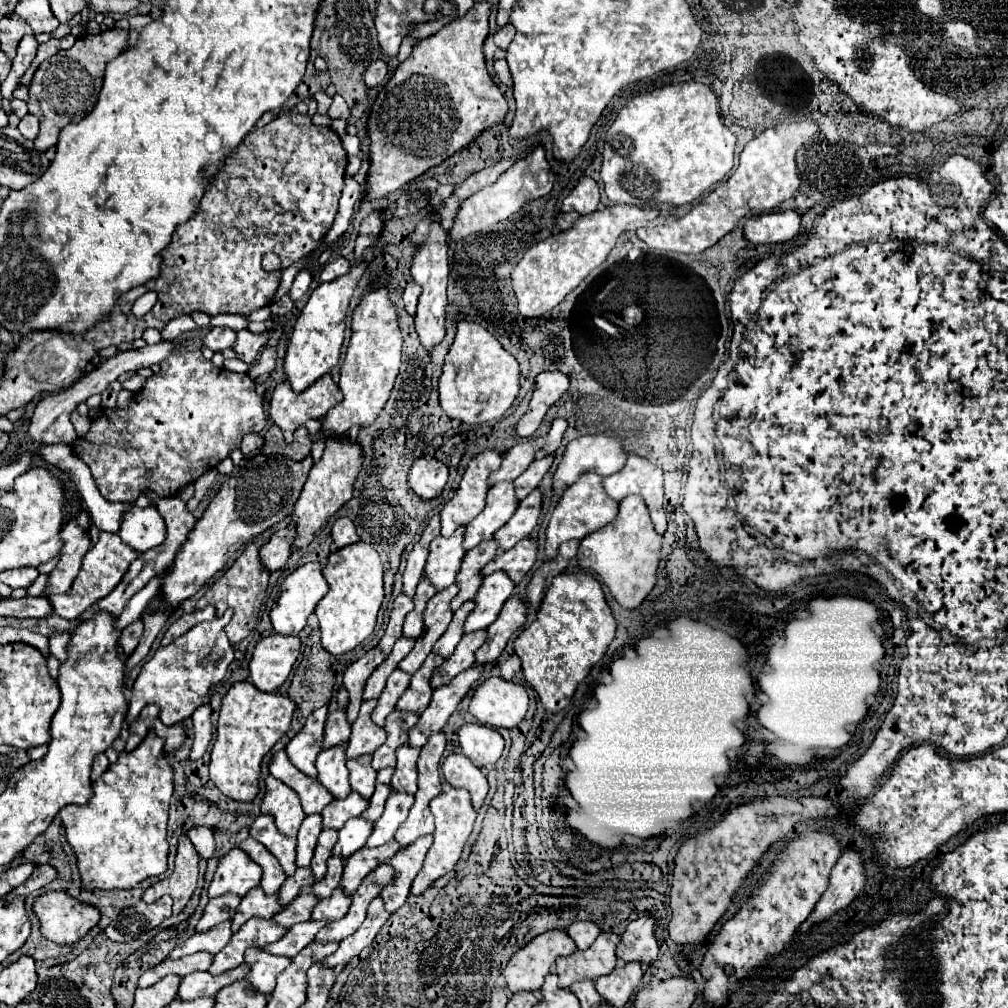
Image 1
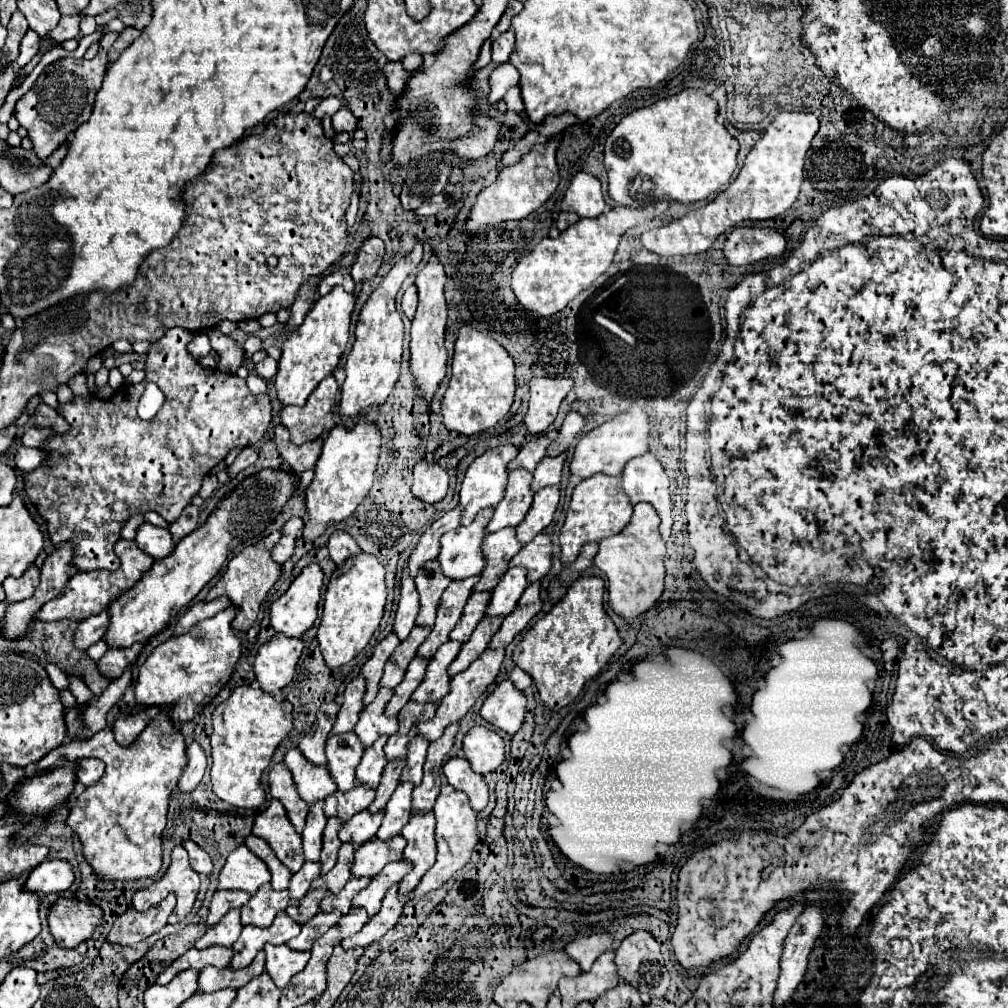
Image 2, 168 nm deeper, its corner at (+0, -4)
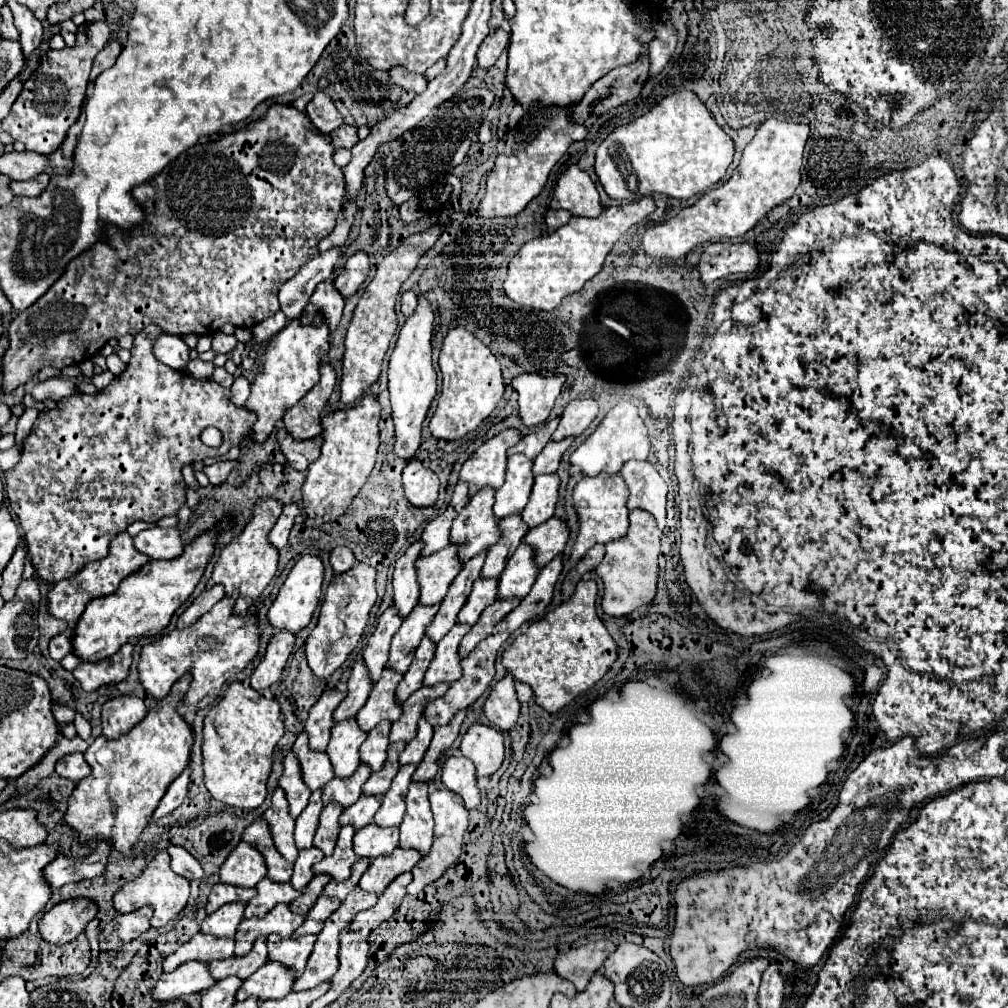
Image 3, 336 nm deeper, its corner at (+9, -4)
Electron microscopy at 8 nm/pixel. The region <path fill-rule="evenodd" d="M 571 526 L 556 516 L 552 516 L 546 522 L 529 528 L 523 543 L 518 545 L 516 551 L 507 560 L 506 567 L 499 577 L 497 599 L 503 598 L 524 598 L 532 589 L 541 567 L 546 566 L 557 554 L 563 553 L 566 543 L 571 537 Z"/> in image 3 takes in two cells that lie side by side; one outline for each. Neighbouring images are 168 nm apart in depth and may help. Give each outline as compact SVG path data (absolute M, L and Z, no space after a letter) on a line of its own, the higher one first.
M556 516L546 522L529 528L523 543L533 546L536 563L546 566L557 554L563 553L566 543L571 537L571 526Z
M519 544L499 577L497 599L524 598L532 589L540 571L533 546Z

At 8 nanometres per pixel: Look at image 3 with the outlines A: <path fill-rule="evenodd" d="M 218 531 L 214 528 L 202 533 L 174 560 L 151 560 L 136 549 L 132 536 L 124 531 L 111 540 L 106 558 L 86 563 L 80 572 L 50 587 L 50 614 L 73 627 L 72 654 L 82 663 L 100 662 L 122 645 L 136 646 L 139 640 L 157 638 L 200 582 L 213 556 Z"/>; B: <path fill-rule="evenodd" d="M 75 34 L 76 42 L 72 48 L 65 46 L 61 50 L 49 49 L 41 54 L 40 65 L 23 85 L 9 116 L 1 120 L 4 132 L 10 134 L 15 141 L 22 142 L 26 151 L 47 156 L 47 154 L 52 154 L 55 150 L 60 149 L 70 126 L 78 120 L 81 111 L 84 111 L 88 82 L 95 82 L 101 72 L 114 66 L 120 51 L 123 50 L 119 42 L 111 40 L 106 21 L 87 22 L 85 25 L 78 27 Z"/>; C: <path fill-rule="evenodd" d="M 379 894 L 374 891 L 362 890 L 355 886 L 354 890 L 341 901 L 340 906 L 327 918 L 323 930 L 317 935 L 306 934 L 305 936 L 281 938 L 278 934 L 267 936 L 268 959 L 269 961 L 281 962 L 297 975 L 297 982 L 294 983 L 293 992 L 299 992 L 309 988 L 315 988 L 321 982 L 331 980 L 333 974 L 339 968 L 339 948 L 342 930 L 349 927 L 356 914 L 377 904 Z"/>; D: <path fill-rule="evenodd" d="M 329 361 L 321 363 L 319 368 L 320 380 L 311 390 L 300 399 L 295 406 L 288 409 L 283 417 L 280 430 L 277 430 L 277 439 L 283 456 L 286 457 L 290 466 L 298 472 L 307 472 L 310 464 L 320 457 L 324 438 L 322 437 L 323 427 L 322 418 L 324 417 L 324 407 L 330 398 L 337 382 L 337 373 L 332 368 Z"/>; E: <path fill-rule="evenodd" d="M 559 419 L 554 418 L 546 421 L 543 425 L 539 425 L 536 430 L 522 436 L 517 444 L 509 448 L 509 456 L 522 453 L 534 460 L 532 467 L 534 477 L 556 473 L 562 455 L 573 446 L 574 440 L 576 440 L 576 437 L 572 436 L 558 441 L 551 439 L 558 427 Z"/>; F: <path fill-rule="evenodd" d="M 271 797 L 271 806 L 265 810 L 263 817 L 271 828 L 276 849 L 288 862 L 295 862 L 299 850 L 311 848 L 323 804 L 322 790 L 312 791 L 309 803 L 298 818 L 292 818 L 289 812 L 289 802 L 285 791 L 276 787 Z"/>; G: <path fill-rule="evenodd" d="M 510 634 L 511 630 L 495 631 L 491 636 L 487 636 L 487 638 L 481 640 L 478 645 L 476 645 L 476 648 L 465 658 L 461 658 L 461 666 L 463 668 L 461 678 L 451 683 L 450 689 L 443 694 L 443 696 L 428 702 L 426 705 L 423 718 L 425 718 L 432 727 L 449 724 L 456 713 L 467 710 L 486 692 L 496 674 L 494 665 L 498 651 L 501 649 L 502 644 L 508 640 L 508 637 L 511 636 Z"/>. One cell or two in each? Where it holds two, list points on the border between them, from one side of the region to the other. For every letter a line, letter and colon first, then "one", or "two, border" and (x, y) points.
A: two, border (150, 560), (140, 569), (131, 573), (114, 591), (92, 599), (72, 626)
B: two, border (110, 38), (92, 61), (88, 76), (89, 81)
C: two, border (317, 935), (303, 972), (297, 977)
D: two, border (281, 425), (298, 439), (307, 439), (318, 434), (321, 435)
E: two, border (551, 439), (542, 449), (533, 459)
F: two, border (295, 818), (293, 838), (298, 850)
G: one

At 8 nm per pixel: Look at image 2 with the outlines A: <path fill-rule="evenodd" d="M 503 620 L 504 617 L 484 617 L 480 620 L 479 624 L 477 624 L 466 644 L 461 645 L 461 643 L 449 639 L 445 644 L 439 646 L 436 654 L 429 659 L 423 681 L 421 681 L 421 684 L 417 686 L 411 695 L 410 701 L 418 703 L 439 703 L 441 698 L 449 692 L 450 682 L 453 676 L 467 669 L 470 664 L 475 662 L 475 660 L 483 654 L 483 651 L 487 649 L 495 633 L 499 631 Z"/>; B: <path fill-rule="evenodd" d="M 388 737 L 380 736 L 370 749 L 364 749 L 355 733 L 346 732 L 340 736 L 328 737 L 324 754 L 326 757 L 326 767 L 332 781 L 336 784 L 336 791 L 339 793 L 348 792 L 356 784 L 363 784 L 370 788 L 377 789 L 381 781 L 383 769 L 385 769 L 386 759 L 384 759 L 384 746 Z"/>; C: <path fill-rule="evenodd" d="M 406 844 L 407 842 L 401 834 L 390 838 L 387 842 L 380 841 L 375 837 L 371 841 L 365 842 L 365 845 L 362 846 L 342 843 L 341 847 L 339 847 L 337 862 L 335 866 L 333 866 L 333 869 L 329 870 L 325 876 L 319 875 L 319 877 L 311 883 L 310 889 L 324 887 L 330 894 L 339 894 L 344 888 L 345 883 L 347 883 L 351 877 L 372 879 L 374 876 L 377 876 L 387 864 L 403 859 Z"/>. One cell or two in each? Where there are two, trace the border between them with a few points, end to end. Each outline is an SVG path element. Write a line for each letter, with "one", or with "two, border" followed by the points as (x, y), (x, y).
A: two, border (461, 645), (446, 669), (446, 673), (451, 679)
B: two, border (364, 749), (354, 771), (357, 783)
C: two, border (357, 846), (354, 849), (349, 868), (352, 876)

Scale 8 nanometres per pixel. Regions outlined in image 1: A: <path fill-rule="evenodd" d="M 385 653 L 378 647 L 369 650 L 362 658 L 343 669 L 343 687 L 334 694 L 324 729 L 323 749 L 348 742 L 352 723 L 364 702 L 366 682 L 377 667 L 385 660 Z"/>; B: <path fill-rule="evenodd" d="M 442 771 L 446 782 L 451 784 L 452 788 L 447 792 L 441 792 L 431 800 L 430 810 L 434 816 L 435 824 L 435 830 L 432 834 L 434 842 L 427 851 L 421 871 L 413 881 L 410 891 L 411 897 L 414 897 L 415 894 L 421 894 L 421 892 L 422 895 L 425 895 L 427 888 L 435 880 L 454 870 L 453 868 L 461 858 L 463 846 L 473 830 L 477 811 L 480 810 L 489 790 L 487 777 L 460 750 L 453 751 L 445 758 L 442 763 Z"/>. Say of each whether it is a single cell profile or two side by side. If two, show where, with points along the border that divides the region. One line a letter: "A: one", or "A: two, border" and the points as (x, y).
A: two, border (343, 687), (346, 689), (348, 697), (345, 710), (346, 718), (351, 723)
B: two, border (452, 788), (464, 788), (470, 795), (472, 807), (476, 811)

